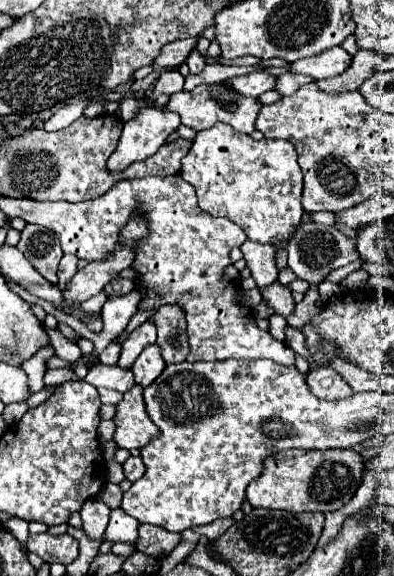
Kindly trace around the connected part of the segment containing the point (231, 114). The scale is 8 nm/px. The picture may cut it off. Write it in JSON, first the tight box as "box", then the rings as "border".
{"box":[165,84,261,134],"border":[[[205,84],[205,86],[197,86],[189,94],[173,94],[165,108],[171,112],[177,112],[181,116],[181,124],[197,132],[211,128],[217,122],[223,122],[223,124],[229,124],[235,132],[251,134],[255,130],[255,118],[257,118],[261,104],[255,98],[241,98],[241,94],[233,94],[233,90],[229,90],[223,84],[213,84],[213,86]]]}

